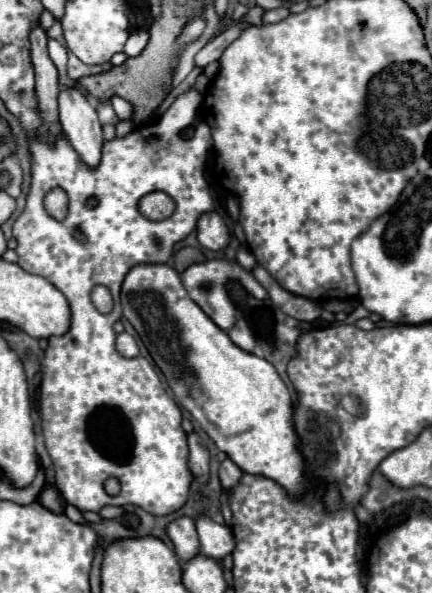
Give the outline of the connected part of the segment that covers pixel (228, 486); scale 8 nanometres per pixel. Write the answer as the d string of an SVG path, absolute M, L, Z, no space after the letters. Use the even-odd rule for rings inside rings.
M225 459L221 463L221 467L219 467L219 479L221 479L221 485L223 485L223 489L227 493L233 491L233 487L241 481L241 477L243 477L243 471L231 459Z

